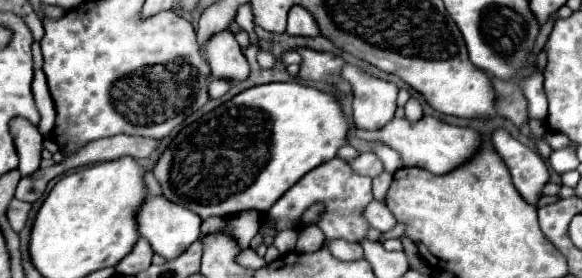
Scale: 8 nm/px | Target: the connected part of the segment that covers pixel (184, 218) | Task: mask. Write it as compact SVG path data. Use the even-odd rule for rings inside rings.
M148 196L138 212L140 236L144 236L150 242L152 250L166 260L178 258L192 242L200 240L200 236L202 236L200 224L202 224L202 220L196 212L192 212L184 206L178 206L174 202L168 202L164 196Z

